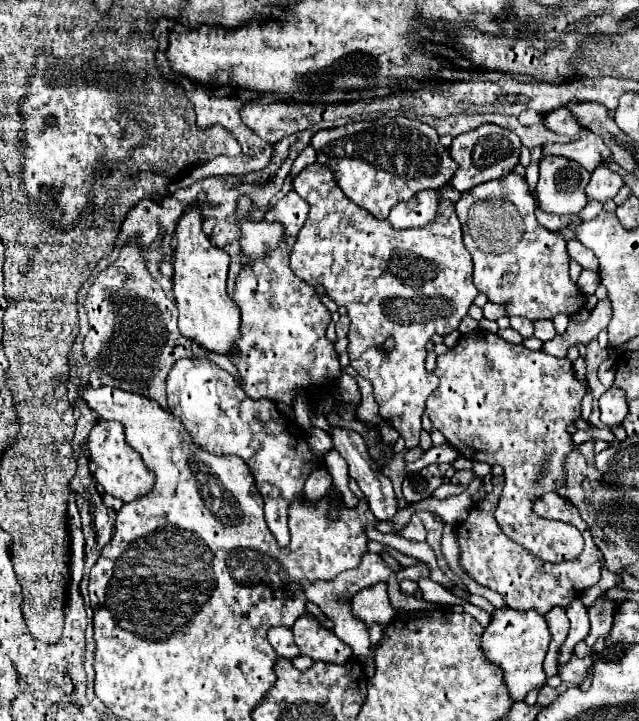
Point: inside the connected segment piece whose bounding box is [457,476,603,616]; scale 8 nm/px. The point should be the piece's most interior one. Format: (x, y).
(527, 583)

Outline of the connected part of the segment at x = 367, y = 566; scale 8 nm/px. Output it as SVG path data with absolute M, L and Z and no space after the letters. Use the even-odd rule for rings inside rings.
M367 552L357 568L341 572L335 580L329 580L329 582L325 582L325 580L317 580L317 582L303 580L303 584L301 584L307 600L315 602L322 612L326 614L327 618L333 621L334 633L339 636L345 644L349 644L349 646L353 648L353 656L359 658L361 662L365 662L365 658L371 655L371 641L366 626L353 616L351 605L349 604L359 590L363 590L363 588L367 588L367 586L371 586L371 584L377 584L377 582L381 582L381 580L385 582L385 580L389 578L389 574L391 574L391 570L385 566L385 562L383 562L377 554Z

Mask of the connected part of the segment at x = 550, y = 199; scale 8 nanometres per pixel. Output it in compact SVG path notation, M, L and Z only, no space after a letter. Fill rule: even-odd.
M545 156L539 162L539 172L541 176L537 182L537 198L539 198L539 208L543 212L571 216L577 214L587 204L585 186L589 184L589 172L581 164L563 156Z

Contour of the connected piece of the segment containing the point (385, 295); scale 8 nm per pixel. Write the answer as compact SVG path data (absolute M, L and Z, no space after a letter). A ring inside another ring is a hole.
M321 164L303 168L299 176L293 178L293 190L309 204L309 216L305 226L299 230L297 242L291 250L291 268L311 286L325 286L327 296L339 306L347 308L351 320L347 334L349 364L357 370L359 376L371 382L375 402L379 404L379 416L391 422L391 426L403 436L407 448L415 448L419 446L425 400L439 386L437 376L425 370L425 346L433 334L451 334L457 330L459 322L467 316L469 306L479 294L471 278L471 256L463 246L461 222L453 208L461 194L451 184L445 184L441 188L441 208L433 224L415 230L395 230L387 220L377 220L363 208L357 208L357 204L351 200L345 200L341 188L333 184L333 174L327 168L321 168ZM387 338L395 340L391 352L379 350L385 348Z

